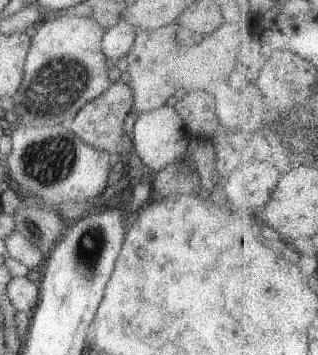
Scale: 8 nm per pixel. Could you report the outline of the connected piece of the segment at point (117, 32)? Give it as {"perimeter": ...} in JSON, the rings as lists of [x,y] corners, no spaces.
{"perimeter":[[[122,21],[105,30],[99,49],[110,65],[117,59],[126,56],[133,45],[134,32],[135,29]]]}

